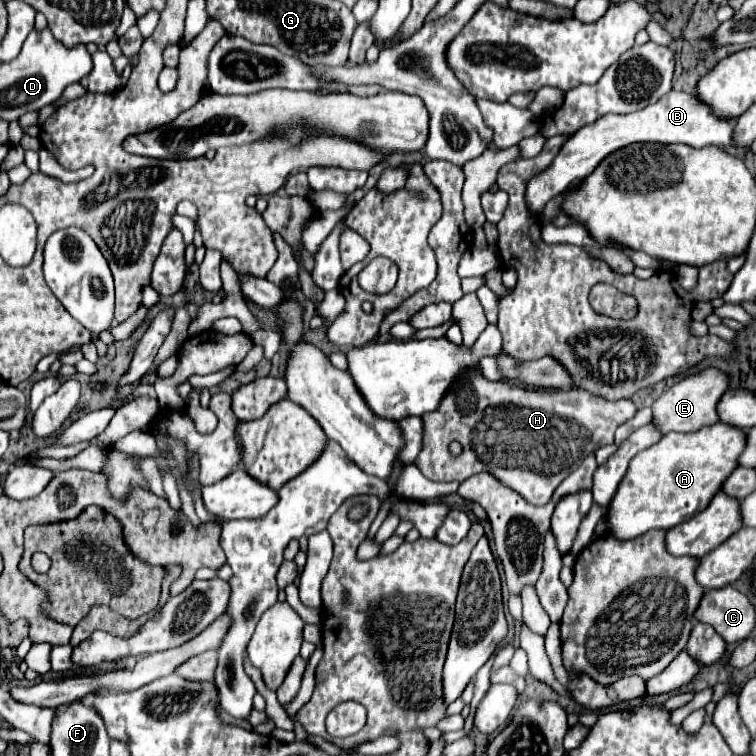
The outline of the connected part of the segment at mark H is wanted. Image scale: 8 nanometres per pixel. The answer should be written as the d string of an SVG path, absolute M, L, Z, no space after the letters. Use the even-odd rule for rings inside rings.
M470 368L468 374L462 374L458 382L454 382L444 398L440 400L440 406L434 412L428 412L422 416L422 450L416 458L416 466L426 478L433 481L462 482L482 470L492 472L504 484L520 492L524 500L528 500L534 506L544 506L550 502L554 490L560 486L560 482L574 472L582 460L596 450L598 446L614 442L614 430L630 420L638 412L638 406L632 400L618 400L608 402L600 400L598 396L588 396L588 392L576 392L576 390L534 390L530 384L518 384L518 382L492 382L488 380L480 368ZM450 442L458 442L462 446L462 452L454 456L448 446Z

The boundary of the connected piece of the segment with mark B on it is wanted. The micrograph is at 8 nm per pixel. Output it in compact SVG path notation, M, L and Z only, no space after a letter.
M676 90L668 92L668 96L662 96L656 104L652 104L640 112L632 112L632 114L624 114L624 116L620 116L620 114L602 116L596 122L586 124L580 130L576 130L562 144L562 148L556 154L556 158L552 160L552 164L528 180L528 184L526 184L528 210L532 210L536 218L540 218L548 200L562 194L570 186L572 180L588 176L588 172L592 172L592 168L596 168L596 164L600 164L600 160L604 156L608 156L608 152L614 152L616 148L624 148L632 142L660 142L660 144L680 142L680 144L688 144L692 148L702 148L706 144L730 148L730 146L734 146L732 144L732 128L734 128L734 120L720 120L720 118L712 116L708 112L708 106L700 104L692 94L676 92Z

